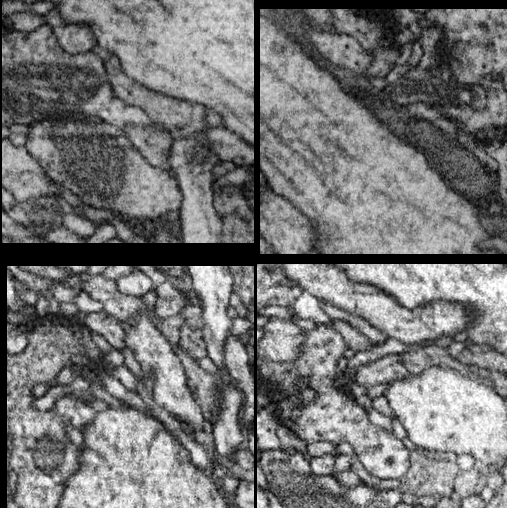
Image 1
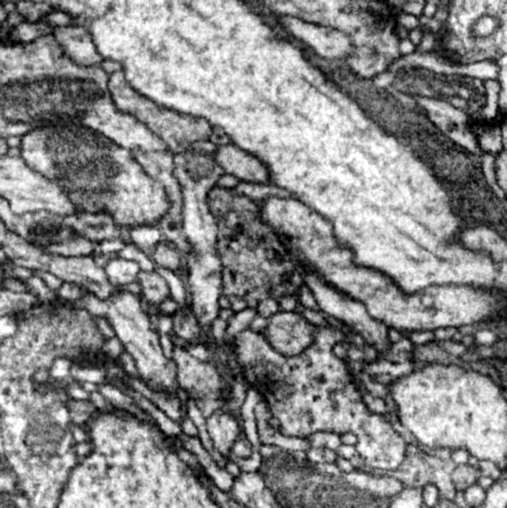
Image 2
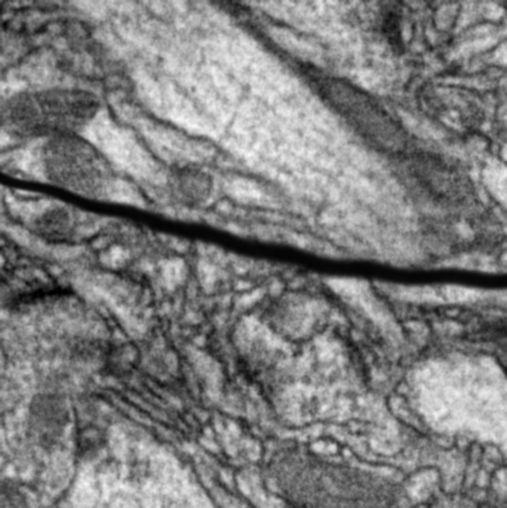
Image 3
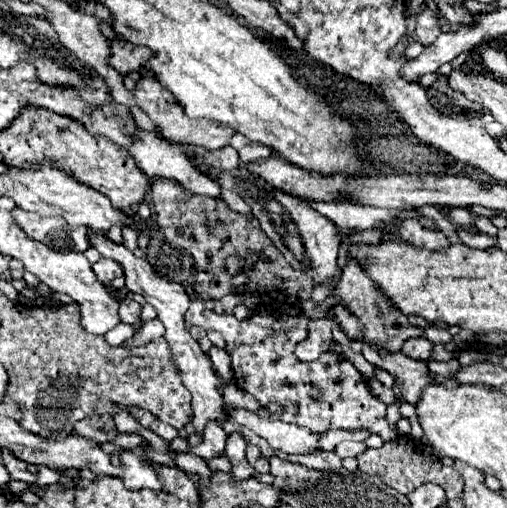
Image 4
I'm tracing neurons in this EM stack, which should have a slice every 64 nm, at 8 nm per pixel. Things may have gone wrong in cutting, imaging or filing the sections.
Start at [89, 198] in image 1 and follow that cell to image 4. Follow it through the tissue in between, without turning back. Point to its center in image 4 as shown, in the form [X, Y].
[40, 137]

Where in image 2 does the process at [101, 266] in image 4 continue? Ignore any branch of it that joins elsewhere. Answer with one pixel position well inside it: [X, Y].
[120, 272]

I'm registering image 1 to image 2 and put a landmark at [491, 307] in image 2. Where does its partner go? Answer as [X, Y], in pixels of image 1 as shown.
[494, 317]

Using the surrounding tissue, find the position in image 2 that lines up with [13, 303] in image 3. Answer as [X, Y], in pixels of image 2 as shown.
[11, 312]

